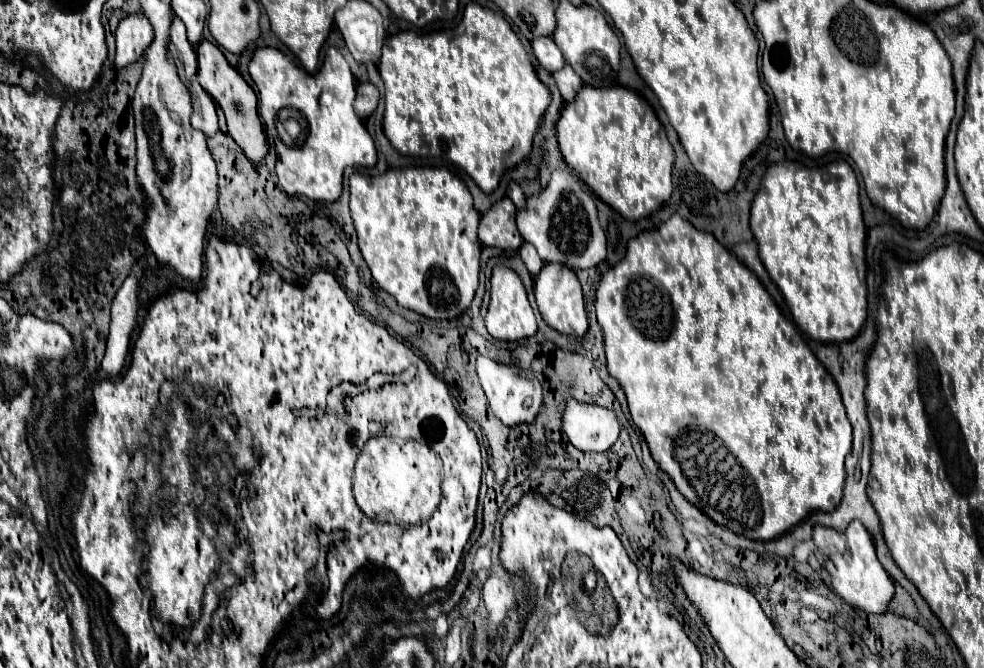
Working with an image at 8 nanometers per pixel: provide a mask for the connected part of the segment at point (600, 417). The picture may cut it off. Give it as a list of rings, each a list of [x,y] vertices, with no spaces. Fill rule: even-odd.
[[[569,398],[561,416],[561,432],[583,452],[607,452],[619,438],[617,416],[597,404],[581,404]]]

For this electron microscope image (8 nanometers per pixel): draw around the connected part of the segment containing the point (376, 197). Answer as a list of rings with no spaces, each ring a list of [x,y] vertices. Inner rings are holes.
[[[389,168],[379,176],[351,174],[351,218],[359,238],[361,254],[373,274],[373,280],[387,290],[403,308],[415,310],[433,320],[453,320],[461,316],[479,284],[479,252],[477,240],[479,212],[473,208],[469,188],[447,168]]]

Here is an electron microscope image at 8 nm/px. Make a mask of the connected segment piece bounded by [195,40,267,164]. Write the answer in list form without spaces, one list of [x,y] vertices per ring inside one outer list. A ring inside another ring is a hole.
[[[201,40],[197,44],[197,62],[199,62],[199,68],[197,68],[197,82],[203,86],[203,90],[221,106],[221,110],[225,112],[227,116],[227,128],[229,128],[229,134],[233,136],[233,140],[241,146],[241,150],[247,154],[247,158],[257,164],[265,158],[267,154],[267,142],[265,142],[265,136],[263,136],[263,126],[259,122],[259,116],[257,116],[257,96],[253,92],[253,88],[243,80],[243,76],[227,62],[227,58],[221,54],[221,50],[207,42],[207,40]]]

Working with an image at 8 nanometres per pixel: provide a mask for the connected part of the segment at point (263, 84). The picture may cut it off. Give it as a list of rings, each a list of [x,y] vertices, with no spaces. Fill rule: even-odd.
[[[257,48],[249,62],[249,74],[259,92],[259,114],[261,122],[277,148],[277,178],[279,186],[289,196],[307,196],[311,200],[335,202],[341,196],[343,188],[343,170],[347,166],[359,166],[359,160],[367,160],[367,168],[375,166],[377,150],[371,134],[361,124],[359,116],[353,110],[355,100],[355,78],[349,70],[347,60],[339,48],[329,48],[325,62],[319,72],[309,74],[303,68],[295,66],[289,56],[275,48]]]

